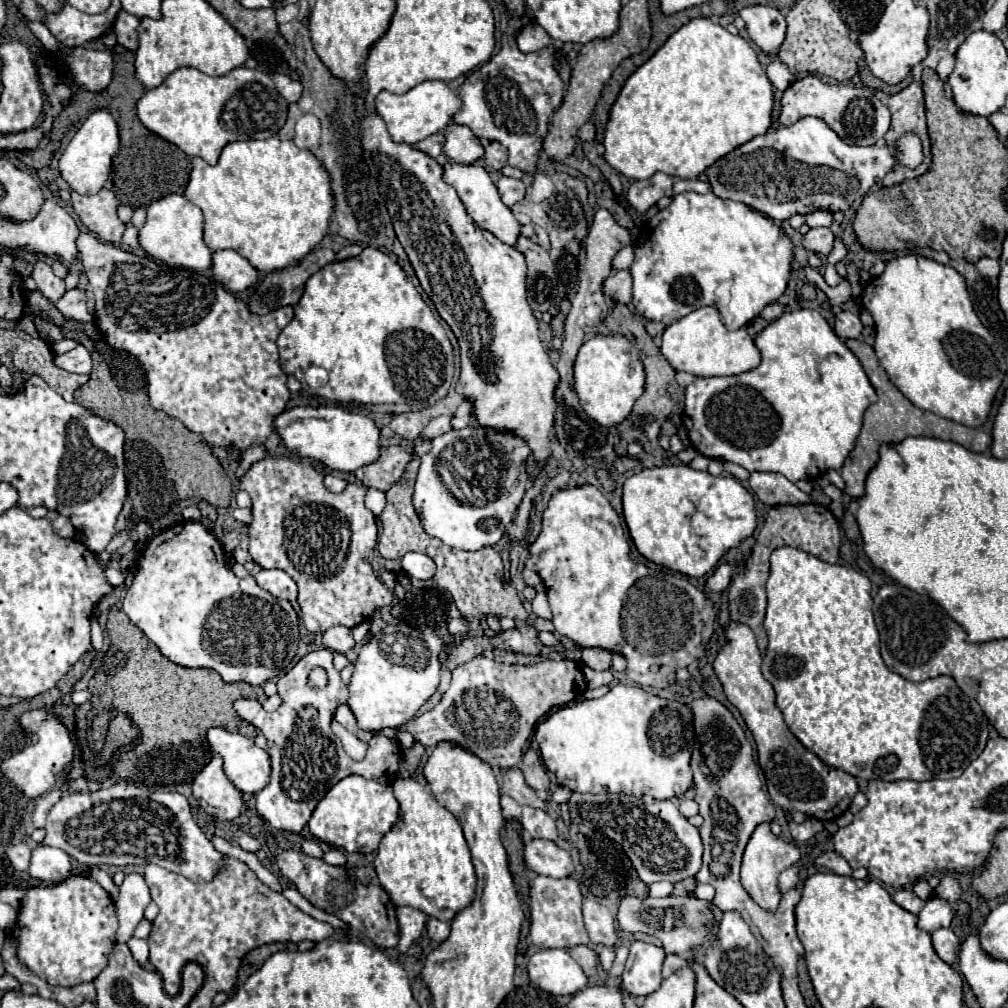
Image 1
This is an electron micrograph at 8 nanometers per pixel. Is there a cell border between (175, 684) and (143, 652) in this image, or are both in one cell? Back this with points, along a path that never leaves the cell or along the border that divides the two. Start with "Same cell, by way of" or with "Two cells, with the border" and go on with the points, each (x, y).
Same cell, by way of (155, 666)

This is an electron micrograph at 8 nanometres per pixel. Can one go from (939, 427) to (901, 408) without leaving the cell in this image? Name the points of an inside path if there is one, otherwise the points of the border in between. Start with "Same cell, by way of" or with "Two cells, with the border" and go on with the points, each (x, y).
Same cell, by way of (918, 423)

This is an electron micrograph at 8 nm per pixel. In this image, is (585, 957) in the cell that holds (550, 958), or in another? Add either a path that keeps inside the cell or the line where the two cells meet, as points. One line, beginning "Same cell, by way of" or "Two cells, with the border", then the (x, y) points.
Two cells, with the border (568, 950), (568, 953), (570, 953), (570, 955), (576, 960), (576, 963), (580, 965), (580, 967), (584, 970), (585, 976), (588, 976), (591, 980)

